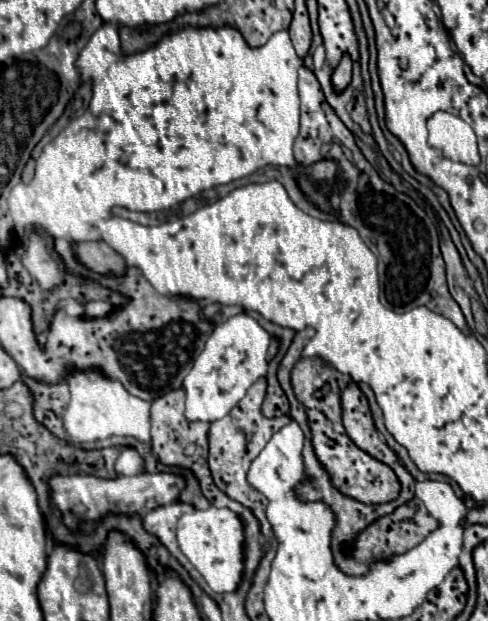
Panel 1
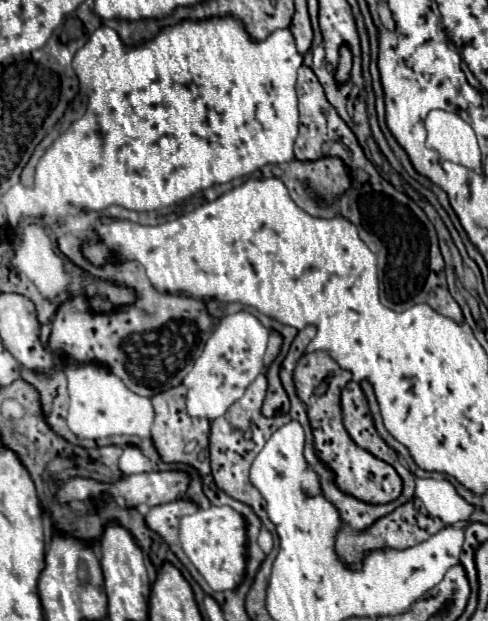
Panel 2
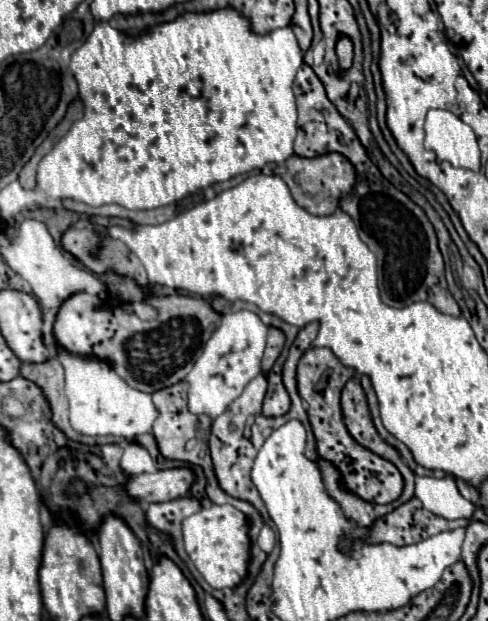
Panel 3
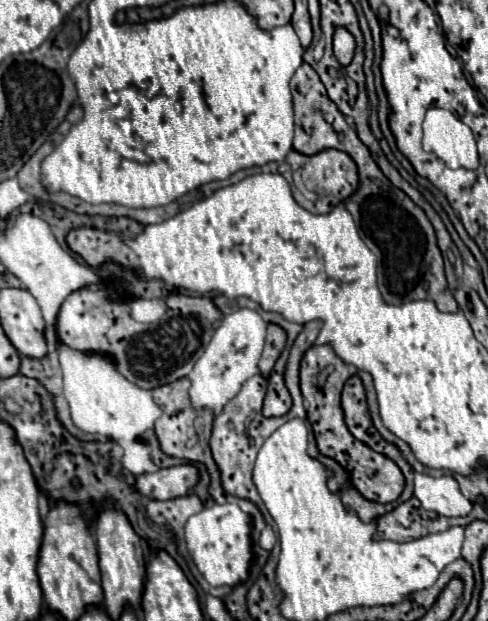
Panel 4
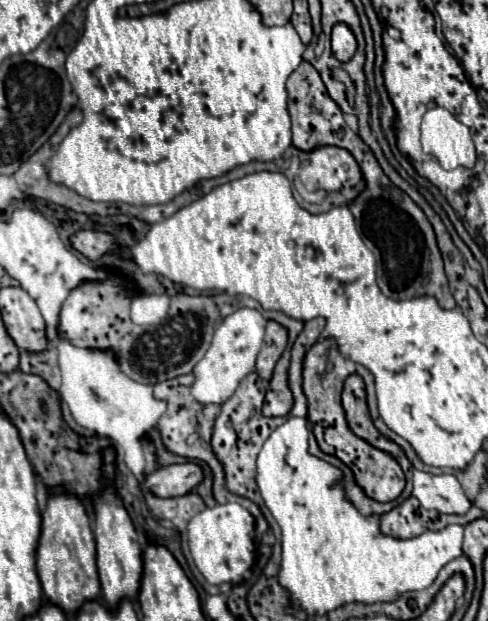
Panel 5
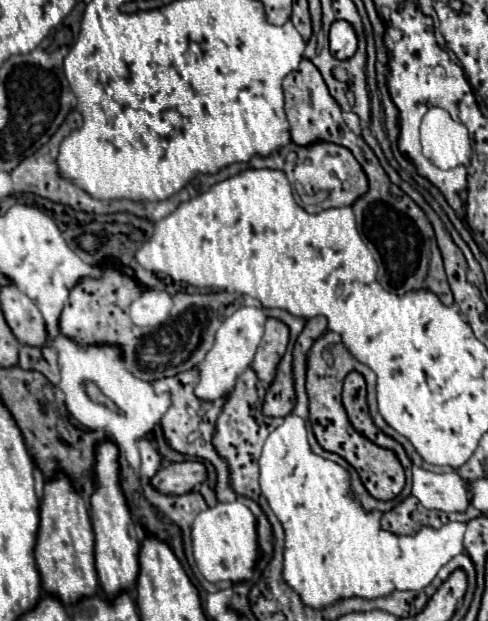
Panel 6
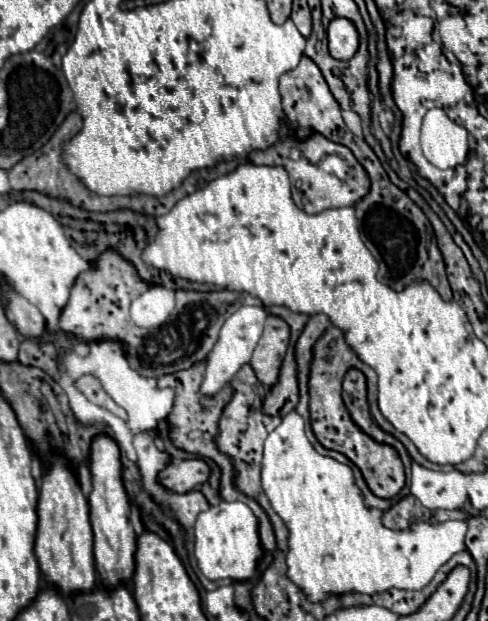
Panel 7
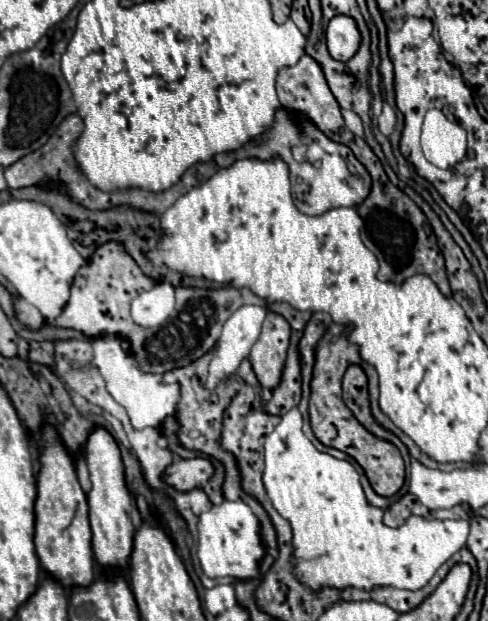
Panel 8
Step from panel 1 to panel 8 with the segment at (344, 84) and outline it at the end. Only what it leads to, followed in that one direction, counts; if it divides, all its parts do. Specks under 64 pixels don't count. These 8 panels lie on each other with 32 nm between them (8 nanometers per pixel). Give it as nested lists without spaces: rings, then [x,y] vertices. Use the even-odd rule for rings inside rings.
[[[334,16],[326,28],[326,38],[330,56],[340,62],[348,62],[360,46],[360,32],[348,16]]]

